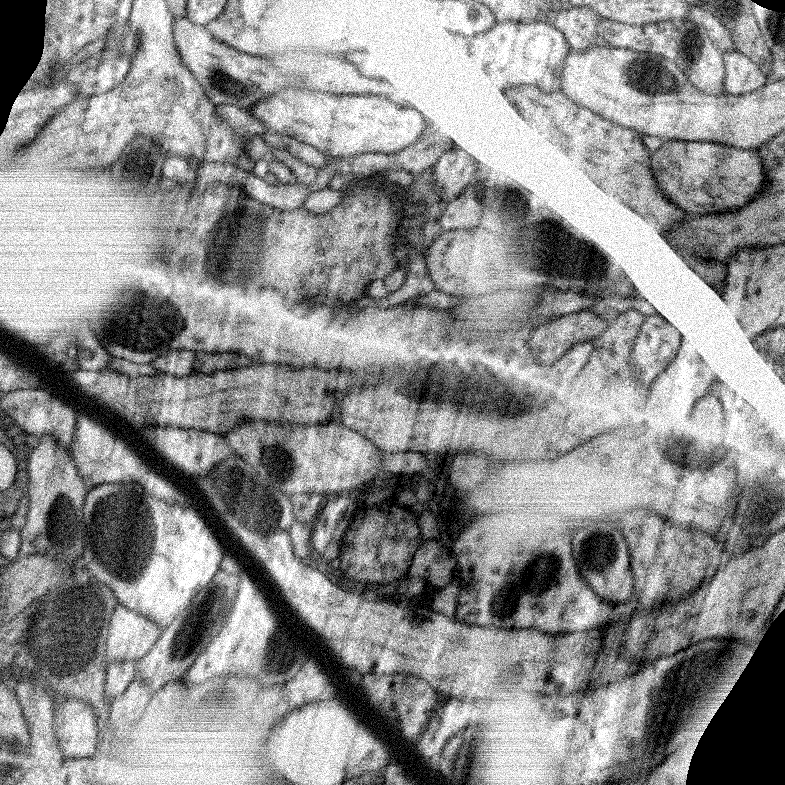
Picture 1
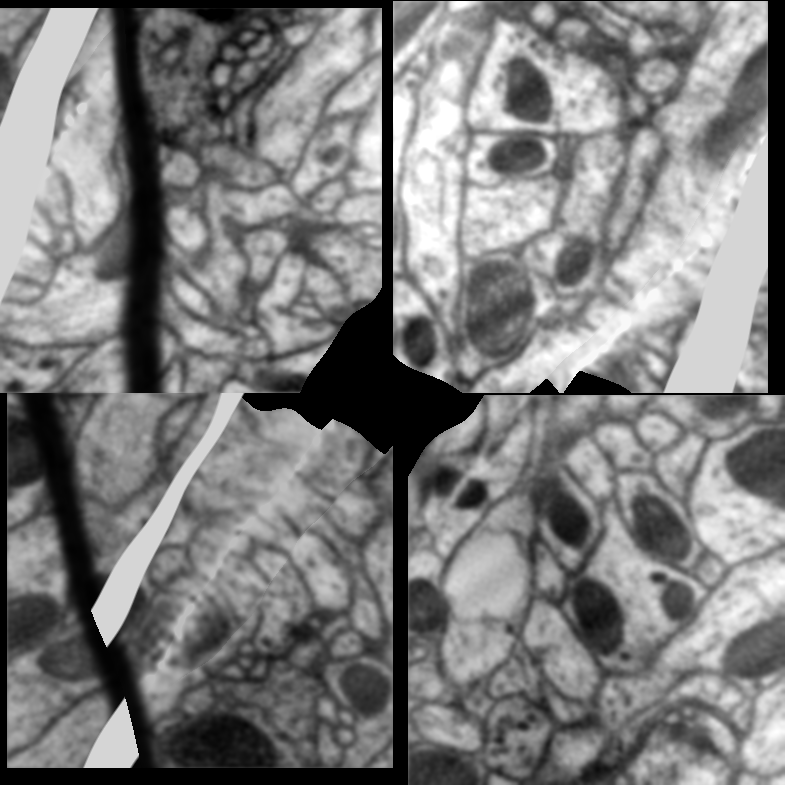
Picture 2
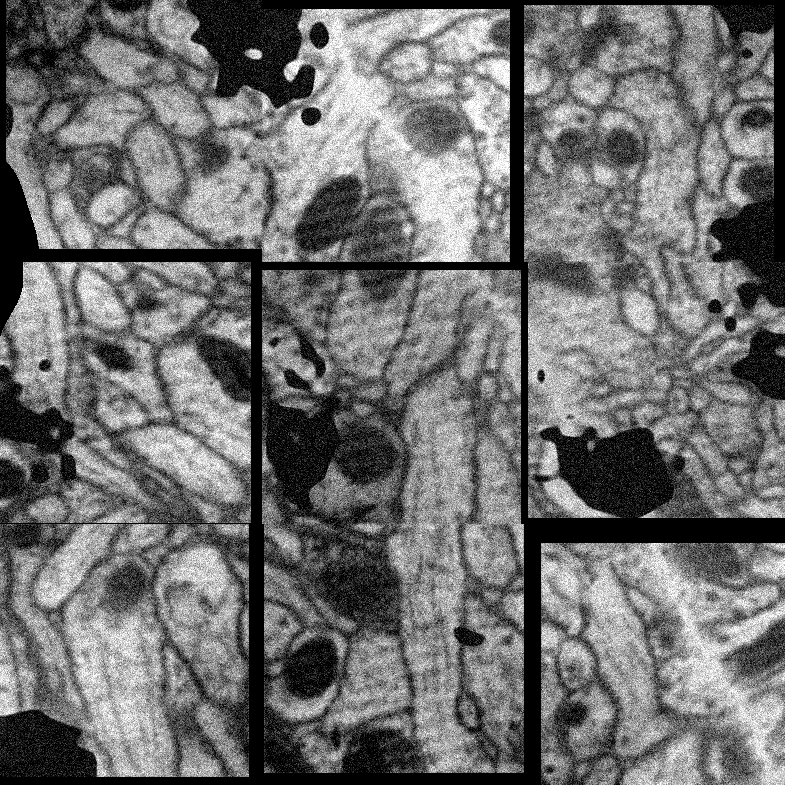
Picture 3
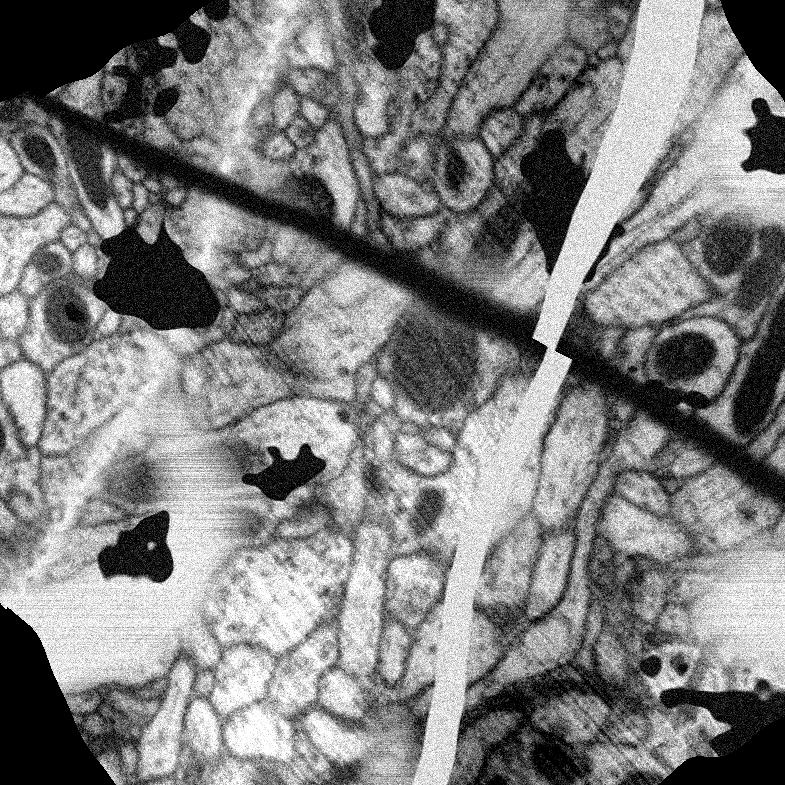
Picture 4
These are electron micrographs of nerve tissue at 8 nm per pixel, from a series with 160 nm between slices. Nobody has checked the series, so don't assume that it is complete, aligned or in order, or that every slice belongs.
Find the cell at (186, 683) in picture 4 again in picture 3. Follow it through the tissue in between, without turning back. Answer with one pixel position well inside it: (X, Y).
(173, 28)

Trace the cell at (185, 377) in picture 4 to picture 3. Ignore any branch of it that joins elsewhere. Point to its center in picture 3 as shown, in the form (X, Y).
(431, 341)

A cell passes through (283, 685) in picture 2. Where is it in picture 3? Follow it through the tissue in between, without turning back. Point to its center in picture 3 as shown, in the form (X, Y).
(556, 254)

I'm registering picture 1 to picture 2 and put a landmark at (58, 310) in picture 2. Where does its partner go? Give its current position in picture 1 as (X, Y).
(694, 264)

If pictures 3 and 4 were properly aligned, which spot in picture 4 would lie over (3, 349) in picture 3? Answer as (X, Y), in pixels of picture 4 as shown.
(549, 739)

